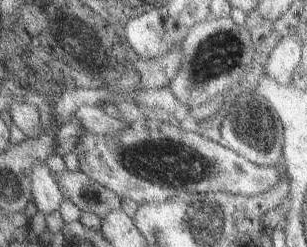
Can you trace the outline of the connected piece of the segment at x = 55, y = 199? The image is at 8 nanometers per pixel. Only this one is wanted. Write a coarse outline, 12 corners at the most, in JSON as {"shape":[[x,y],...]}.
{"shape":[[44,161],[31,169],[30,200],[45,217],[63,200]]}

